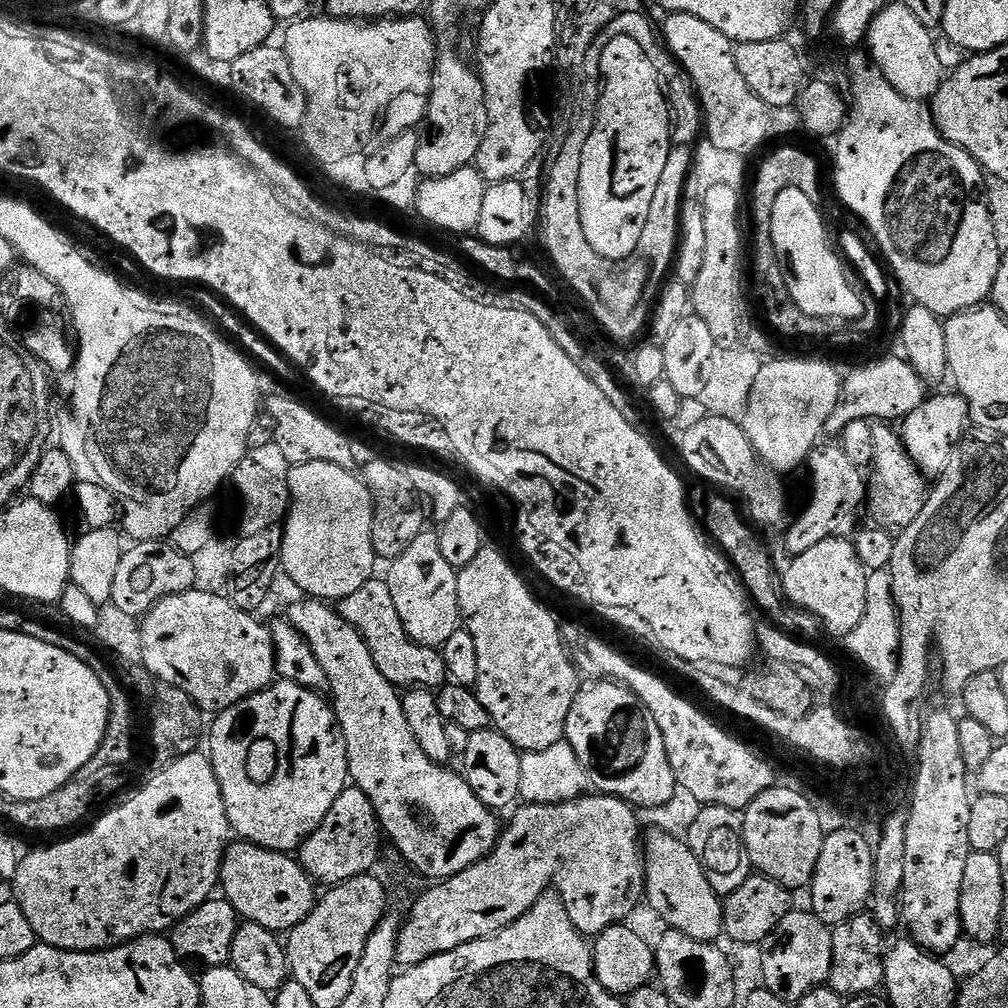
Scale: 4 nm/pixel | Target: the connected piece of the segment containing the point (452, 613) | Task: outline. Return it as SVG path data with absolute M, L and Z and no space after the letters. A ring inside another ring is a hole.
M425 530L406 546L406 550L391 561L392 569L386 573L390 598L394 598L394 610L415 644L423 648L443 649L445 642L461 627L462 617L456 593L457 569L446 562L446 554L440 549L440 538L435 531Z

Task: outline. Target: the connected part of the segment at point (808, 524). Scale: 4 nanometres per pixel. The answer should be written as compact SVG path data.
M838 444L817 445L811 451L806 461L812 474L812 501L808 510L804 511L789 528L786 534L786 548L793 557L810 550L818 542L833 535L835 524L848 524L852 515L859 510L860 504L866 500L866 480L861 469L855 468L846 458L846 454Z

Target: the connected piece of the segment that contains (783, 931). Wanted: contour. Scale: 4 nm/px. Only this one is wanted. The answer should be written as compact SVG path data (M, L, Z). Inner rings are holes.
M793 910L778 922L778 926L767 936L763 944L759 945L760 972L764 975L763 987L770 990L770 994L778 994L790 1006L796 1006L799 1001L810 994L815 988L827 985L828 975L832 969L832 928L818 919L811 910Z

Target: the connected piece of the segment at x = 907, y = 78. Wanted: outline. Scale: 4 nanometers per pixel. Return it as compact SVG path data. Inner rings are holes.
M902 2L889 3L888 7L872 19L872 25L866 33L866 44L872 47L871 59L878 65L881 73L911 100L931 101L936 91L946 79L946 71L940 65L940 56L936 53L936 44L932 41L933 33Z

